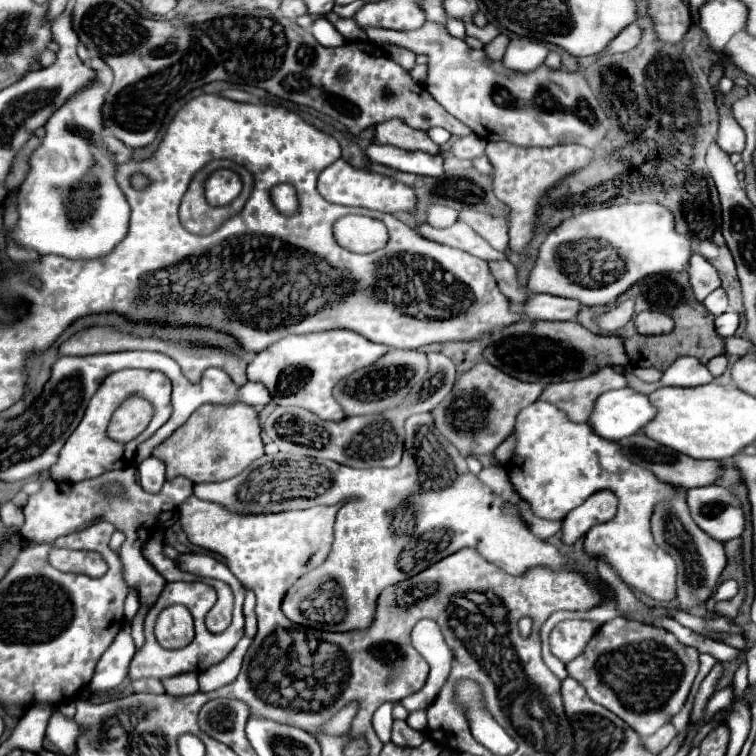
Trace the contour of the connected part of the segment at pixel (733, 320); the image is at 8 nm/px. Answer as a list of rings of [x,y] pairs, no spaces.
[[[726,312],[716,318],[716,332],[720,332],[724,338],[734,336],[738,324],[740,324],[740,316],[734,312]]]

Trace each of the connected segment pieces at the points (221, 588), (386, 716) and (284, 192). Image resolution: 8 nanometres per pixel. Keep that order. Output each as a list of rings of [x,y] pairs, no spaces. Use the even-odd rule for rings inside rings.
[[[210,580],[208,584],[216,588],[216,592],[218,592],[218,602],[214,604],[214,608],[206,615],[205,624],[209,632],[216,634],[217,632],[226,630],[232,622],[234,594],[232,590],[228,588],[226,582]]]
[[[386,702],[386,704],[382,704],[382,706],[376,710],[376,714],[374,714],[372,724],[374,724],[374,730],[376,730],[376,734],[378,734],[378,738],[380,738],[382,742],[390,742],[392,722],[394,722],[394,718],[392,718],[392,708],[394,708],[394,706],[396,706],[394,702]]]
[[[278,184],[270,190],[270,200],[280,214],[296,214],[298,212],[298,196],[290,184]]]

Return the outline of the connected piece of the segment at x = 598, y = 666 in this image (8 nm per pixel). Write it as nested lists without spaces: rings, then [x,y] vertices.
[[[616,618],[600,626],[600,630],[586,648],[586,654],[566,664],[566,670],[570,678],[578,680],[586,688],[588,696],[596,704],[620,716],[632,730],[646,738],[654,734],[660,726],[670,722],[670,718],[682,710],[698,672],[698,650],[684,646],[674,634],[670,634],[664,628],[642,622],[626,622],[626,618]]]

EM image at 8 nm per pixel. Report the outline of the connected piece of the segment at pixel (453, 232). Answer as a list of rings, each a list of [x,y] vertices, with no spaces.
[[[456,220],[450,228],[444,228],[444,230],[436,230],[428,224],[422,224],[418,228],[418,232],[428,238],[428,240],[436,240],[440,244],[446,244],[446,246],[452,246],[452,248],[458,248],[458,250],[464,250],[476,258],[482,258],[486,262],[496,262],[496,260],[506,260],[506,254],[504,252],[498,252],[494,250],[482,236],[478,236],[466,222],[462,220]]]

